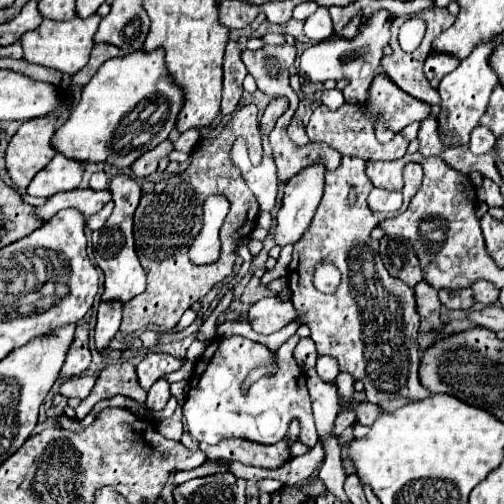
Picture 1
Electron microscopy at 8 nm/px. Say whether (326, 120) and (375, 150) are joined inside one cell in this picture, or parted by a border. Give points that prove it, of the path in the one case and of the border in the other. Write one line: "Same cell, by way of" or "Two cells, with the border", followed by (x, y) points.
Same cell, by way of (347, 143)

